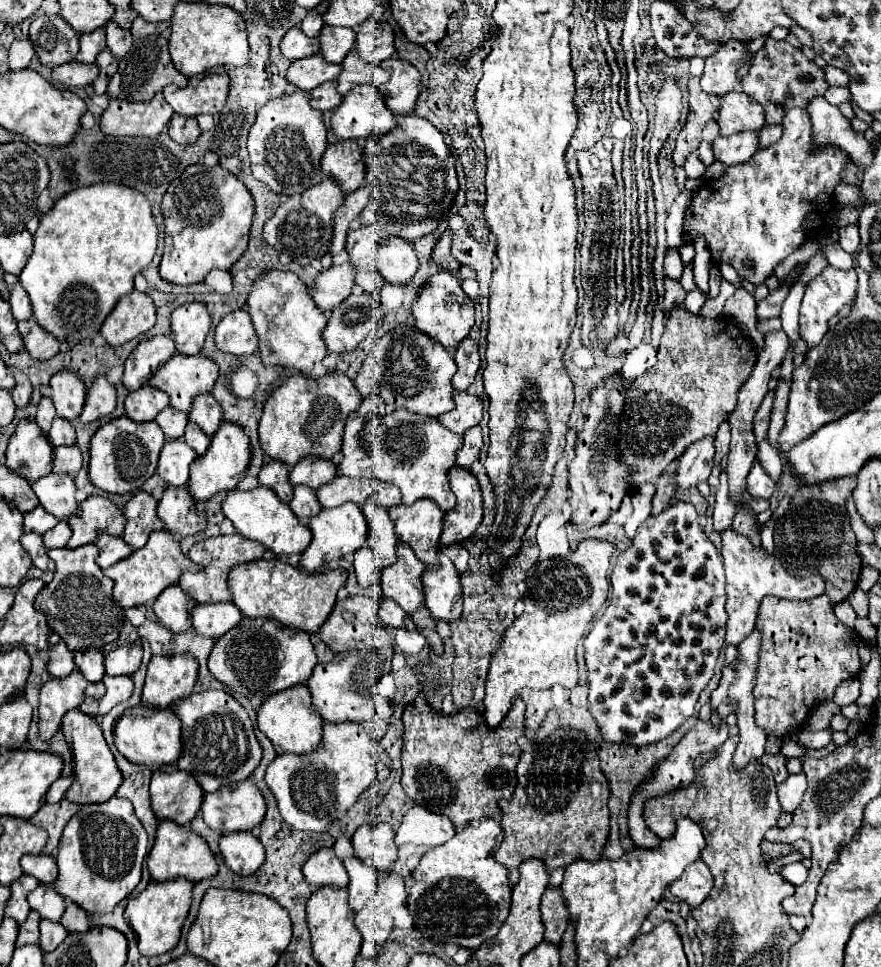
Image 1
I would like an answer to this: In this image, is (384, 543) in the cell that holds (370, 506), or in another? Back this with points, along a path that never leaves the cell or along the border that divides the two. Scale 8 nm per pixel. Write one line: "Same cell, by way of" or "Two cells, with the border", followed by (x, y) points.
Same cell, by way of (379, 524)

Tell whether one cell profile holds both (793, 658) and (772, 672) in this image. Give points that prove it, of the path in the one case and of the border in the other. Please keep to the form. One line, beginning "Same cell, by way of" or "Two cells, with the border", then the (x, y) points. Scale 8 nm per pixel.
Same cell, by way of (782, 653)

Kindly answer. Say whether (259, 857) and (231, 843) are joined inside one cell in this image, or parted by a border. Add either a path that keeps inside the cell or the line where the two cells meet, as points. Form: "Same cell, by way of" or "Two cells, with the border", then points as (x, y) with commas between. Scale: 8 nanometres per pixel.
Same cell, by way of (247, 843)

